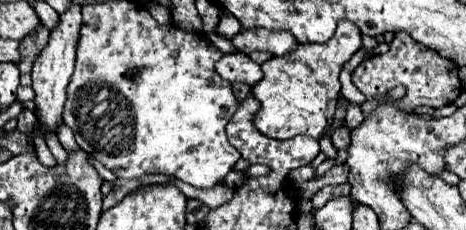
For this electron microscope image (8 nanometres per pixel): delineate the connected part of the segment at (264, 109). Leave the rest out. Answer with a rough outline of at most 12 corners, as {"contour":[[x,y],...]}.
{"contour":[[342,20],[324,44],[262,64],[254,126],[320,138],[342,64],[362,46]]}

